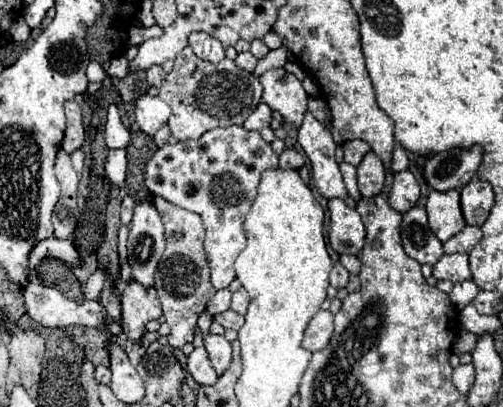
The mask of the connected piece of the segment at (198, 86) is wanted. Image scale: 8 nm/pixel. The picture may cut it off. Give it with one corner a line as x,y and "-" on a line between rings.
185,47
175,57
173,71
159,87
159,97
171,107
171,117
167,125
173,137
179,141
199,139
203,133
215,127
241,125
257,109
261,93
263,87
253,73
239,69
229,59
223,59
215,65
203,61
191,51
191,47

